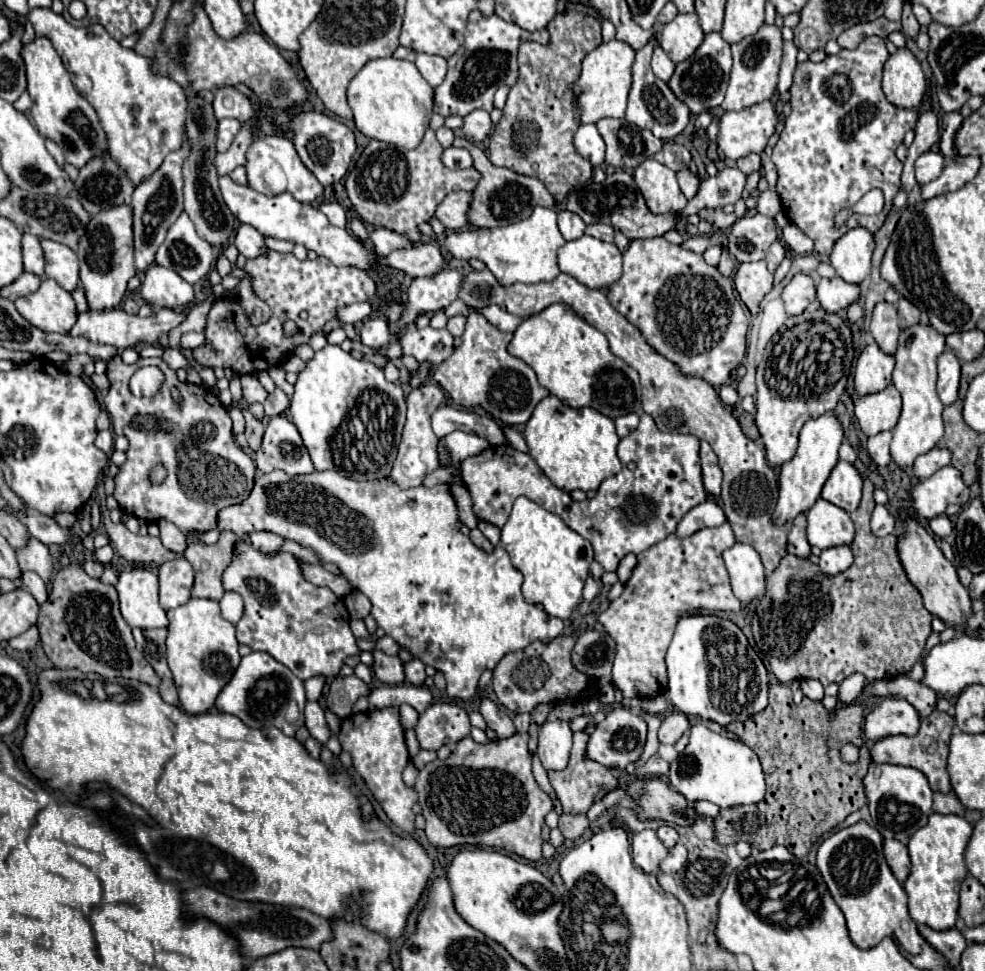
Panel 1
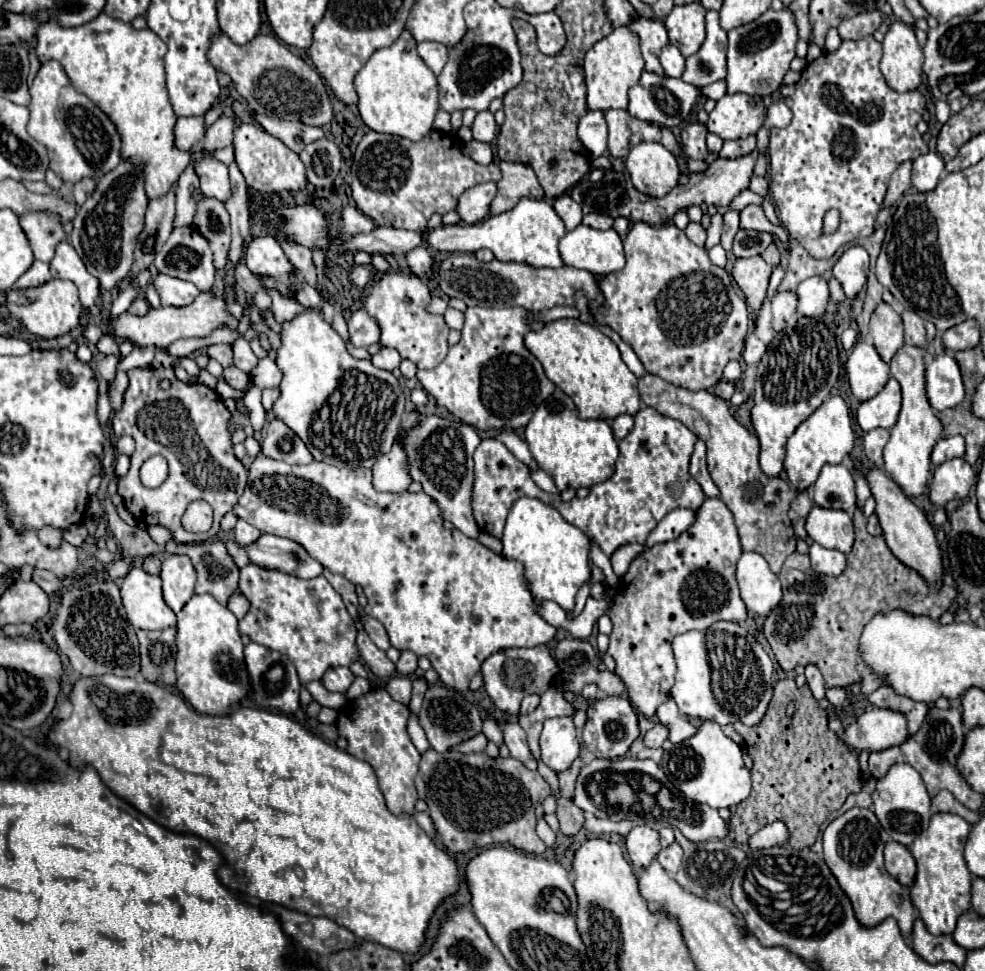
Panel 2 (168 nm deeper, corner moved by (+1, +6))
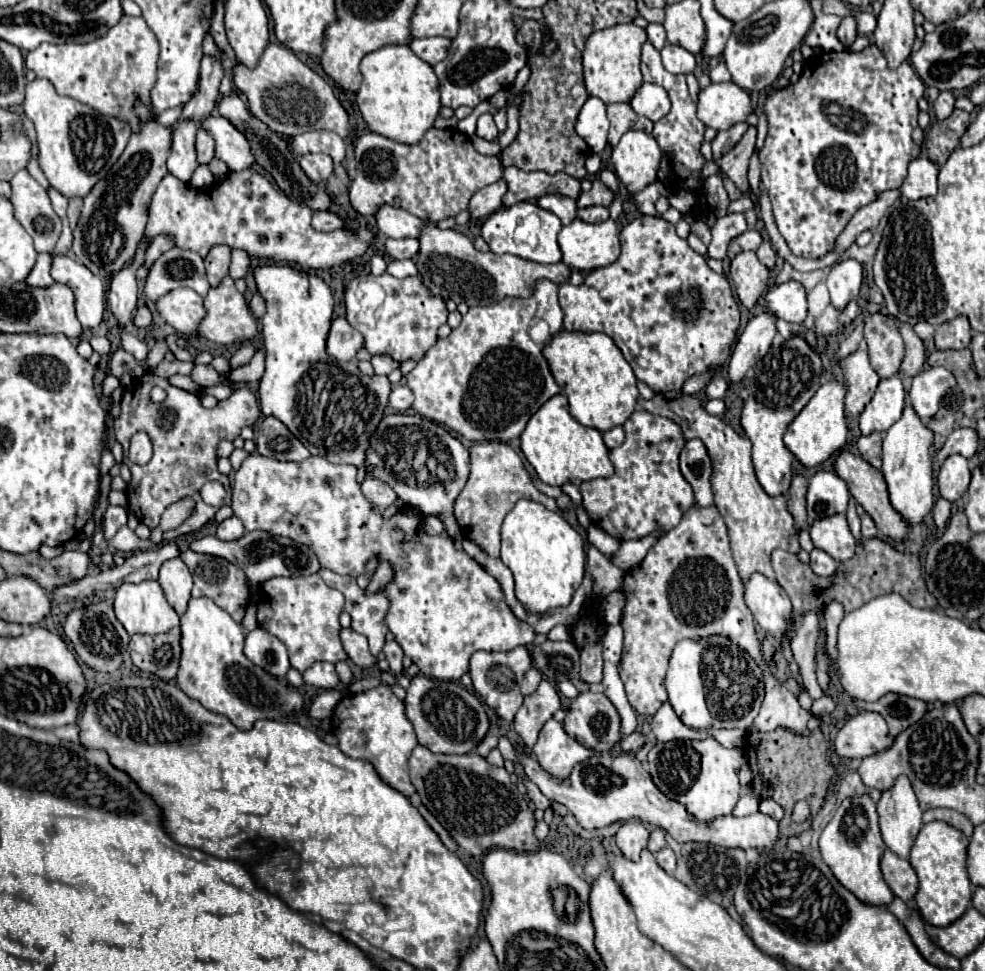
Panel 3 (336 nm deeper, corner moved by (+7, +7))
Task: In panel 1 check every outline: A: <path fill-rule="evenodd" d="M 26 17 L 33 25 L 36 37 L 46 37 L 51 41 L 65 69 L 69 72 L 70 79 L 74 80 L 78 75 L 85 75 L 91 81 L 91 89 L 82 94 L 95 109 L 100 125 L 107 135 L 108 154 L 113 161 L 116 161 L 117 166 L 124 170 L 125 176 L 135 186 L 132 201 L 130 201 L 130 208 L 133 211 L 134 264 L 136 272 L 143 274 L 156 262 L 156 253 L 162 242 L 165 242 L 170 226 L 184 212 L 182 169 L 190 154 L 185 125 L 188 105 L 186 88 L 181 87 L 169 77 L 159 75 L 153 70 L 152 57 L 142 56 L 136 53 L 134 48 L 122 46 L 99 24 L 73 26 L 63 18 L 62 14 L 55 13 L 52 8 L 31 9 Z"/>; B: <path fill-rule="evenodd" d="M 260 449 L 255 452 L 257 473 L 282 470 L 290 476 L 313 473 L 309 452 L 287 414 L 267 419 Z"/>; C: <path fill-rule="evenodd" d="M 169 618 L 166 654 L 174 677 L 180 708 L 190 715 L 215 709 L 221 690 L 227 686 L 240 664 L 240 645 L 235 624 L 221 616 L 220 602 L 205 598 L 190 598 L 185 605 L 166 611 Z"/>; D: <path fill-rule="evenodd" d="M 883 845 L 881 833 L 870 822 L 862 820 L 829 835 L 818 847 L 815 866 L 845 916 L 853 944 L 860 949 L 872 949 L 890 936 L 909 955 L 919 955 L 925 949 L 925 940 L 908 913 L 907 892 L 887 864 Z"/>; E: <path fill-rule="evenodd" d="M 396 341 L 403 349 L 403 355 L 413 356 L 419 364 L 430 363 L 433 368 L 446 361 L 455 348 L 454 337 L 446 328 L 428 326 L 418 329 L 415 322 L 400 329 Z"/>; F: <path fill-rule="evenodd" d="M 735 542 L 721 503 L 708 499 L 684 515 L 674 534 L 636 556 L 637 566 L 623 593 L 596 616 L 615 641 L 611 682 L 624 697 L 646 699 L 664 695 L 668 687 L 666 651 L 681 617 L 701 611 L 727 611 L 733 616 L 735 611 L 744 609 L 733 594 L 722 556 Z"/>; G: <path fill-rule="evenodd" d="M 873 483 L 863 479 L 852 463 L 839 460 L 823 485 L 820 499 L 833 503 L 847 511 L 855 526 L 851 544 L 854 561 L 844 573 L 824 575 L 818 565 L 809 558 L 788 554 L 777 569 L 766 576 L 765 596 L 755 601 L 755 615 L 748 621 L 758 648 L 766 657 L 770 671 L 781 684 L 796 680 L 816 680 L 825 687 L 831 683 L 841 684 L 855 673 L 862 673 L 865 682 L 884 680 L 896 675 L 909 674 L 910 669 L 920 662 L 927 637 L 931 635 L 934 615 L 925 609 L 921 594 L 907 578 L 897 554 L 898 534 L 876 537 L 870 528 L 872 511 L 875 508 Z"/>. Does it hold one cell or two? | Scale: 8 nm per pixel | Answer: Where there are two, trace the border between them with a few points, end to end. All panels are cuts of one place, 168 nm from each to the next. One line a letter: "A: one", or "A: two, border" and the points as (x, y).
A: two, border (186, 145), (184, 144), (180, 148), (169, 152), (160, 162), (160, 165), (135, 186)
B: one
C: one
D: one
E: one
F: two, border (726, 521), (717, 526), (701, 528), (684, 537), (673, 534)
G: two, border (864, 479), (858, 505), (855, 510), (849, 513)

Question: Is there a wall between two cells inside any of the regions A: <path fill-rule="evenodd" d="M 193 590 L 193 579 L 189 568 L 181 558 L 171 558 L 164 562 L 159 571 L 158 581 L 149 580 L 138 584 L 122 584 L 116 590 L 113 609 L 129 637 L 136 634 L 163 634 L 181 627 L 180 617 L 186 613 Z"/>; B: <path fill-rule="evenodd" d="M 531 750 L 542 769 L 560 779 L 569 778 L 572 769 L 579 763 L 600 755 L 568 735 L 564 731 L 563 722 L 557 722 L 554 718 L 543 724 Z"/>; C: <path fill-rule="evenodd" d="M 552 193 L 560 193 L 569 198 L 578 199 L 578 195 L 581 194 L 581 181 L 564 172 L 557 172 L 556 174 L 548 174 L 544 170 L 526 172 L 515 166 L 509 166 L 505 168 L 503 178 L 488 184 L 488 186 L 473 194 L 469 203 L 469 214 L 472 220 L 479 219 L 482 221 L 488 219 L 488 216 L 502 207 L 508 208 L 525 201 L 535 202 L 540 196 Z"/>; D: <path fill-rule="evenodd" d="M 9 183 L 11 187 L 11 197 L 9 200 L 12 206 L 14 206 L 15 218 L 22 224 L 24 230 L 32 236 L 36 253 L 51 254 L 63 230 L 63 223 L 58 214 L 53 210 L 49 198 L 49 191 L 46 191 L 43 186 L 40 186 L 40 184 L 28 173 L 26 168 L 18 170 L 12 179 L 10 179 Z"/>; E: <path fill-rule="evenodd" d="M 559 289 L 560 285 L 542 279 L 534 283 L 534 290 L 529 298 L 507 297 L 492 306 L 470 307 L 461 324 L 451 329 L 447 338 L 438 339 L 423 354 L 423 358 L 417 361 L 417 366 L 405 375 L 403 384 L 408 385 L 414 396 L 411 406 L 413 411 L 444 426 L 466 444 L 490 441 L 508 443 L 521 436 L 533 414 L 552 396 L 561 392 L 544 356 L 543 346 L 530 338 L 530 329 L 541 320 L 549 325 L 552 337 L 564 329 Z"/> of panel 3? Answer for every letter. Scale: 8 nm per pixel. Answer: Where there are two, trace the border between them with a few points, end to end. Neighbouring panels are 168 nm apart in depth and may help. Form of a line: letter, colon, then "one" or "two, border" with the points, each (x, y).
A: two, border (156, 581), (159, 583), (167, 603), (179, 617)
B: one
C: two, border (503, 176), (507, 186), (505, 194), (501, 199), (503, 206)
D: one
E: one

